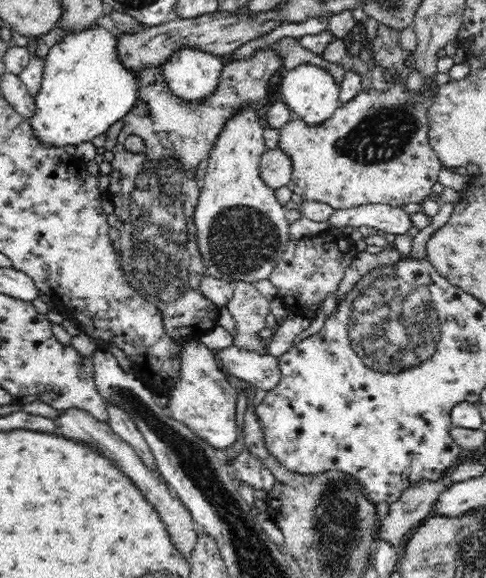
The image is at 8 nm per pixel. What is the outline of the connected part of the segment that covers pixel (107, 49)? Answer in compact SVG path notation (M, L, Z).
M104 21L84 31L66 33L49 49L43 58L43 79L34 98L33 114L28 119L35 141L47 147L77 147L84 141L92 141L97 135L107 133L114 122L122 120L126 113L130 113L139 95L138 76L122 67L115 57L115 34L117 31Z

